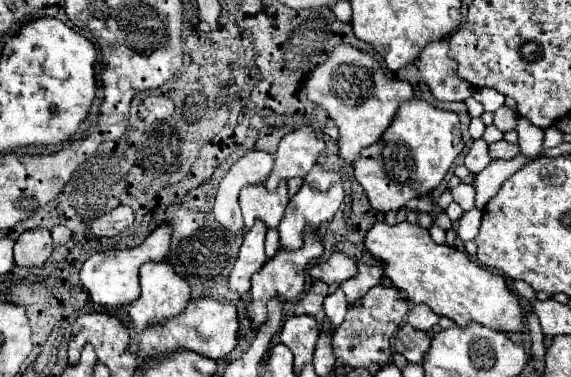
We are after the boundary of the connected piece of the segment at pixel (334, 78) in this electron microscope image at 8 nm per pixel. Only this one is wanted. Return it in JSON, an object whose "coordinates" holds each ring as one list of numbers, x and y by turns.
{"coordinates":[[338,45,328,61,318,65,308,79,306,95,312,103,324,107,330,119,334,119,340,131,340,157,346,163,354,163,364,147,382,139,400,105,414,97,414,89,406,81,386,77,382,65,372,55,362,53,352,45]]}

